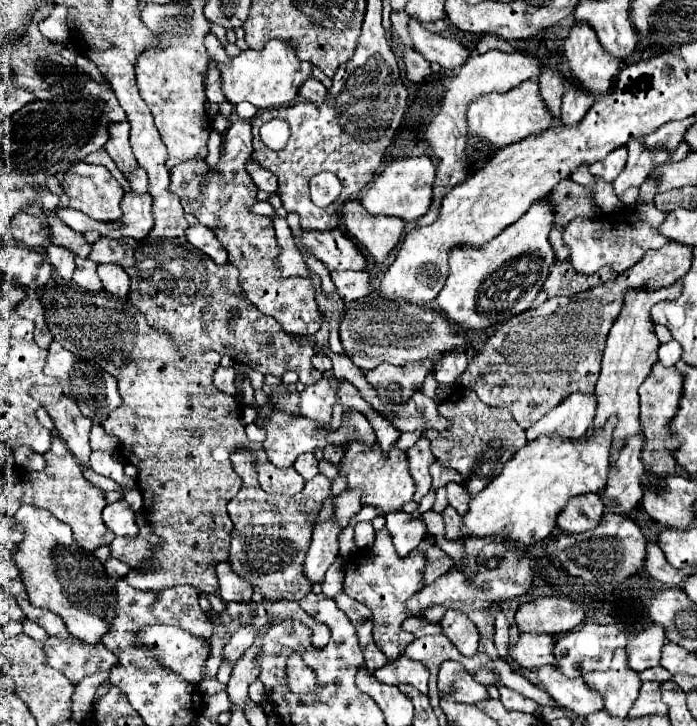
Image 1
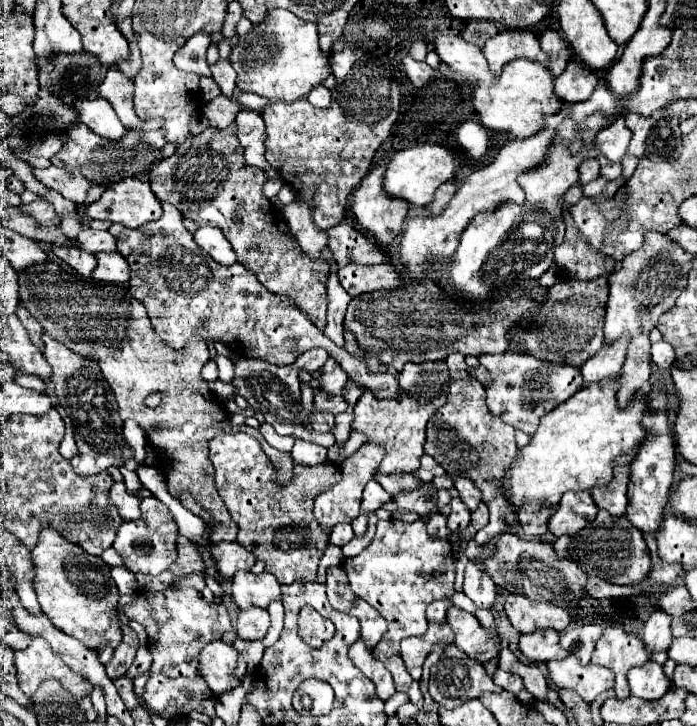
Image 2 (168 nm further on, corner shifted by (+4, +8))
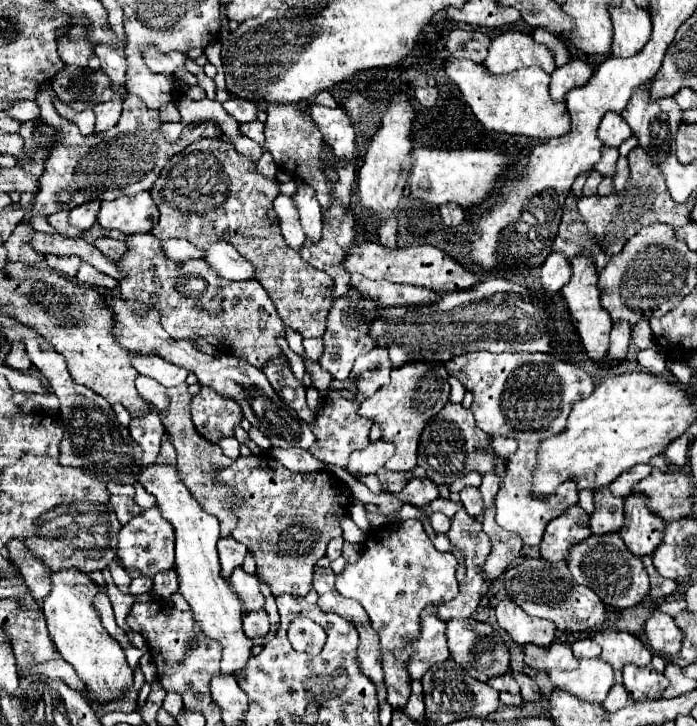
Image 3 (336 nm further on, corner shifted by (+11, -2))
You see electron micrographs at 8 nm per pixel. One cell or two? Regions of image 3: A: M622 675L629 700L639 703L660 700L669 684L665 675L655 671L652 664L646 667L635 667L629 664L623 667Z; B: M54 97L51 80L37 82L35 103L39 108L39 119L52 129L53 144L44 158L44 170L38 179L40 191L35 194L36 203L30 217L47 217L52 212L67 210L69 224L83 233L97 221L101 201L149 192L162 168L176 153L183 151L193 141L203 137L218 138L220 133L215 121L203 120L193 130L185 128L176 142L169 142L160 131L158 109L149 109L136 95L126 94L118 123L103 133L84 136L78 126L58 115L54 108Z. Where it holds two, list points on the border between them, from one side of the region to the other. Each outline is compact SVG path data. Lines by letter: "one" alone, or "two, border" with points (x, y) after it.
A: one
B: two, border (100, 202), (96, 199), (87, 200), (74, 206), (69, 211)

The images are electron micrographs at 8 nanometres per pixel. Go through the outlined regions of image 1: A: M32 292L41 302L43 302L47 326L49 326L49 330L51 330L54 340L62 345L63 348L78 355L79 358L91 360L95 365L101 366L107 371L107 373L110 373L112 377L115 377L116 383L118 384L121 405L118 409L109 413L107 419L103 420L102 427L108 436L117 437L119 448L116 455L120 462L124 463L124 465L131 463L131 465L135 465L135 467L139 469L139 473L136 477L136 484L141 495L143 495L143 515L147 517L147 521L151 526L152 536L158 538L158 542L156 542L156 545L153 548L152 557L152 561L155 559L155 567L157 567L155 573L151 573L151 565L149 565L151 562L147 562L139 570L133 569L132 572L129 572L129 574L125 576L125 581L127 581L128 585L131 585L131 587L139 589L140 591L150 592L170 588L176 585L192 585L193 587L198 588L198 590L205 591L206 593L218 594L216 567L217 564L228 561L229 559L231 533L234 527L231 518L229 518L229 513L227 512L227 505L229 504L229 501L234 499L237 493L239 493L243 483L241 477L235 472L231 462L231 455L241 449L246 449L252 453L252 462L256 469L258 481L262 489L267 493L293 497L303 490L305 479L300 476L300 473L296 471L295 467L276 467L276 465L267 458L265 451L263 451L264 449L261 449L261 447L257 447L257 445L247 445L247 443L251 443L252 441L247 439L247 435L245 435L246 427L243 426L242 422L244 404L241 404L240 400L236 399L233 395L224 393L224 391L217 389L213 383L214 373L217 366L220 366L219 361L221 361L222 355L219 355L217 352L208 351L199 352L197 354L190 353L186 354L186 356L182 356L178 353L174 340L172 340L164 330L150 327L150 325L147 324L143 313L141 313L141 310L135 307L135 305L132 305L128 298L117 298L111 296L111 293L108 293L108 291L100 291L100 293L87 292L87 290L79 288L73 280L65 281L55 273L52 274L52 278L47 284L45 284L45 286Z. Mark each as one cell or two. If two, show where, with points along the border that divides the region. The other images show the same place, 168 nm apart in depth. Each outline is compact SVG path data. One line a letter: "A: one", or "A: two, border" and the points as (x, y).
A: one

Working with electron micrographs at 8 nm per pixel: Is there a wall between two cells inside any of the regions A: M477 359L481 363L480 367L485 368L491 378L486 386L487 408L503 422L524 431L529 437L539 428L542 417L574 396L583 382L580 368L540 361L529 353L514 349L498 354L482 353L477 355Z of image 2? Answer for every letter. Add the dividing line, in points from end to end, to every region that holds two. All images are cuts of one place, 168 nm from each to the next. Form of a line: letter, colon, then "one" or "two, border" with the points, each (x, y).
A: one

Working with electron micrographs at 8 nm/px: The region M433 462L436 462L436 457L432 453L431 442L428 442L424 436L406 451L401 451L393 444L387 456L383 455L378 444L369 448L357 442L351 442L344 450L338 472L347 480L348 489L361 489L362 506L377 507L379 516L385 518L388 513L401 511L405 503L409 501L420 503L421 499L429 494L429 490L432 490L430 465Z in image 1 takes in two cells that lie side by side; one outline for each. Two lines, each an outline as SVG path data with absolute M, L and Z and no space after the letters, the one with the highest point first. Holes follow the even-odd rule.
M422 436L412 447L406 450L406 457L410 475L416 487L413 501L420 503L421 499L429 494L429 490L432 490L430 465L436 462L436 457L432 453L431 442Z
M351 442L344 450L344 457L338 472L341 477L345 477L347 480L348 489L361 489L362 506L377 507L380 517L385 518L388 513L401 511L405 503L413 501L416 487L410 475L406 451L401 451L395 444L389 450L388 455L384 456L378 444L369 448L357 444L357 442Z

